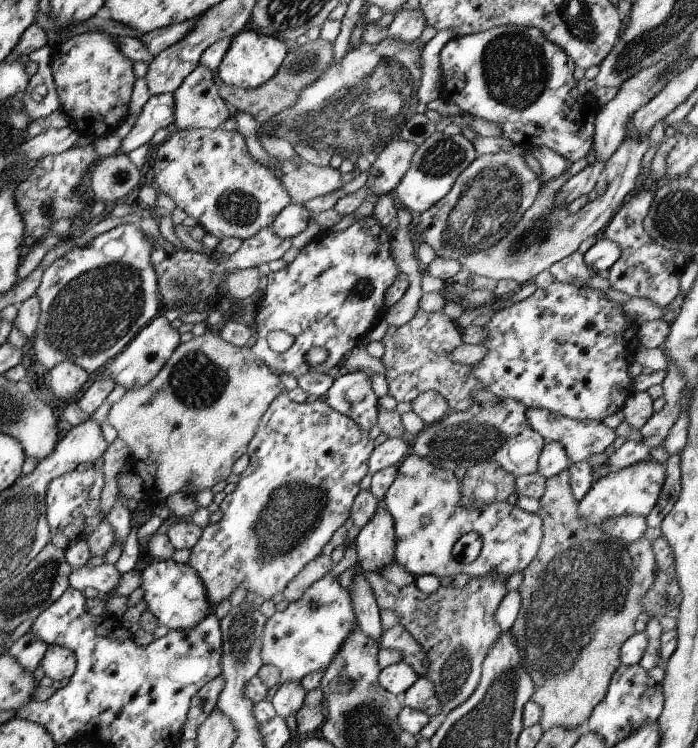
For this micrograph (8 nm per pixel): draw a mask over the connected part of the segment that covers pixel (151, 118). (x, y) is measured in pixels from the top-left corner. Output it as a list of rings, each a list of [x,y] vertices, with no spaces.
[[[172,93],[149,97],[138,113],[131,131],[122,140],[111,142],[110,150],[127,155],[147,143],[156,130],[174,123],[173,108]]]

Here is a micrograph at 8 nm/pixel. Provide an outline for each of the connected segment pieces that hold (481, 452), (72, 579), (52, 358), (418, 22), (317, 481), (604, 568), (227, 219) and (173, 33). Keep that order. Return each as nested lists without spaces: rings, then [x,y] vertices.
[[[505,398],[495,402],[485,402],[485,404],[473,401],[466,410],[447,412],[438,422],[424,426],[417,434],[411,450],[418,458],[431,463],[433,467],[449,470],[449,473],[453,473],[456,467],[467,470],[478,463],[494,461],[504,472],[519,477],[537,473],[538,454],[544,444],[543,438],[526,422],[526,407],[514,399]]]
[[[102,563],[101,566],[87,567],[70,570],[68,575],[68,587],[77,591],[87,588],[99,591],[99,594],[111,594],[119,581],[120,574],[111,564]]]
[[[118,225],[108,232],[95,236],[84,246],[72,247],[64,256],[57,258],[51,266],[42,271],[40,284],[34,295],[38,299],[40,314],[35,330],[35,340],[33,340],[33,352],[37,361],[48,371],[59,362],[70,361],[79,366],[85,372],[93,375],[105,362],[117,355],[154,317],[162,313],[161,300],[158,293],[158,281],[153,266],[151,265],[151,254],[154,244],[142,233],[142,227],[135,228],[134,225]]]
[[[403,8],[385,29],[386,34],[392,40],[410,44],[419,39],[425,22],[421,10]]]
[[[284,390],[282,394],[279,394],[269,404],[264,416],[261,416],[255,433],[246,447],[249,464],[247,468],[241,472],[235,490],[233,490],[231,494],[226,495],[221,504],[219,504],[218,511],[221,512],[221,520],[216,524],[207,524],[207,526],[202,529],[201,537],[197,540],[197,543],[190,549],[191,554],[187,564],[195,570],[195,573],[201,580],[207,603],[211,606],[213,612],[221,601],[229,599],[231,592],[233,592],[237,586],[243,586],[247,593],[251,592],[255,594],[255,597],[260,596],[260,598],[265,599],[265,601],[271,600],[276,594],[283,593],[286,585],[303,569],[303,566],[308,564],[313,558],[321,555],[320,553],[322,552],[323,546],[331,539],[335,530],[340,528],[348,519],[351,504],[359,491],[359,482],[368,473],[367,458],[369,458],[376,446],[374,440],[369,438],[368,431],[361,429],[351,418],[345,417],[343,414],[332,410],[328,404],[324,402],[323,398],[311,402],[311,404],[305,401],[303,403],[293,403],[291,400],[288,400],[286,392],[287,391]]]
[[[563,469],[547,479],[544,494],[538,499],[542,521],[540,546],[534,560],[521,572],[522,580],[516,589],[520,608],[510,629],[520,658],[529,665],[528,676],[534,687],[530,699],[540,707],[537,724],[542,732],[555,726],[584,727],[591,710],[603,700],[619,665],[619,648],[634,633],[635,620],[643,617],[641,600],[656,574],[655,558],[645,537],[635,542],[617,540],[577,516],[579,500],[569,490],[568,476],[567,469]]]
[[[181,129],[156,146],[151,157],[156,193],[167,195],[176,208],[187,217],[195,218],[205,233],[218,240],[234,237],[243,242],[269,227],[275,216],[290,204],[289,194],[281,182],[269,167],[259,164],[249,155],[244,138],[237,130]]]
[[[198,18],[187,20],[181,23],[174,23],[170,26],[149,31],[139,38],[140,42],[146,50],[153,56],[166,50],[169,46],[179,42],[195,27]]]

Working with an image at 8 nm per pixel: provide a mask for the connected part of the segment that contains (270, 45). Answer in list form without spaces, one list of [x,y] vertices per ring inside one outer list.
[[[246,27],[232,37],[219,67],[215,71],[218,82],[243,89],[257,89],[277,73],[278,67],[288,54],[286,44],[275,36],[261,34],[252,27]]]

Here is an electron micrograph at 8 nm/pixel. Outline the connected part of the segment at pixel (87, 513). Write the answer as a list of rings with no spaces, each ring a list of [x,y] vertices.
[[[93,468],[86,472],[72,471],[49,482],[44,495],[45,519],[50,533],[50,544],[65,551],[77,542],[85,541],[105,520],[99,512],[100,492],[104,475]]]

